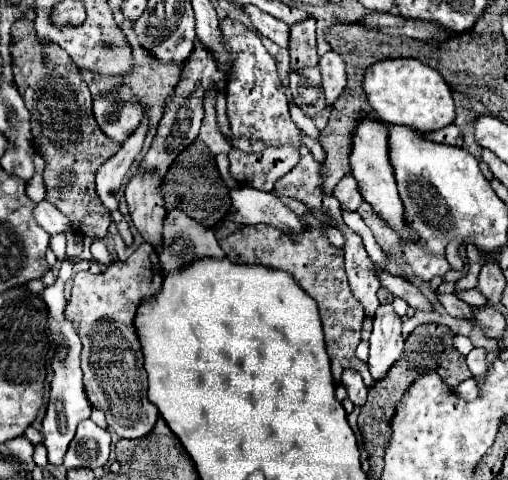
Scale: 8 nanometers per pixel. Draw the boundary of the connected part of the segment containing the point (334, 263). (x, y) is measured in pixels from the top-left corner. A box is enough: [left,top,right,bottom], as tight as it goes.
[219,224,373,386]

